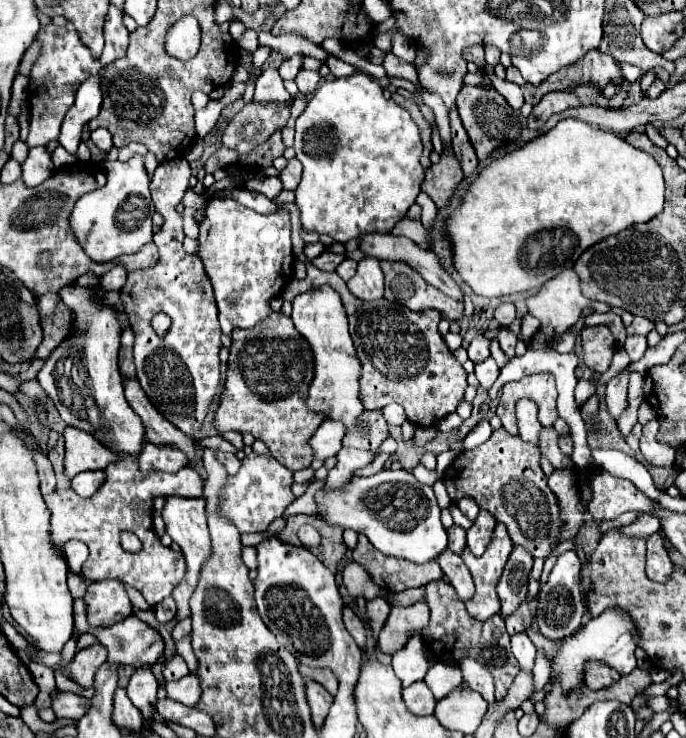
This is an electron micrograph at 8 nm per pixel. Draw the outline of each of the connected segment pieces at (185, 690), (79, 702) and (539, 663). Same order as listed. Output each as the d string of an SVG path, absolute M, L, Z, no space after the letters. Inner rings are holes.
M190 673L182 681L171 681L164 685L167 697L184 703L186 707L194 707L194 703L200 701L200 679Z
M58 691L52 697L52 709L58 719L80 719L86 713L86 705L90 707L90 701L86 697L70 691Z
M538 651L536 663L534 663L534 685L536 685L536 691L544 689L548 681L550 681L550 661L544 661L542 651Z

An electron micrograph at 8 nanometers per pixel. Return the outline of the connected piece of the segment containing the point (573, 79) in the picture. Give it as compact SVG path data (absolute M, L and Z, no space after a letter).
M592 49L582 59L572 63L570 67L562 67L562 71L556 71L554 75L550 75L550 79L546 79L538 87L526 83L516 67L506 69L506 79L512 83L518 83L522 87L526 103L536 105L542 99L542 95L546 95L550 91L560 91L560 89L572 89L576 83L588 83L590 81L590 83L596 83L598 87L604 89L608 81L620 83L622 73L620 73L612 55L606 55L598 49Z

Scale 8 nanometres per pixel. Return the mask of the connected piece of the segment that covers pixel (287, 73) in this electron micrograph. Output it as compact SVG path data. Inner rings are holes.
M294 55L294 57L286 59L278 69L281 78L283 80L294 80L298 71L302 69L302 59L304 59L304 55Z

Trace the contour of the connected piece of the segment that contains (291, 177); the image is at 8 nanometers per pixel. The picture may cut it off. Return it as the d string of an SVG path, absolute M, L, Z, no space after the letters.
M290 159L288 161L288 165L280 171L280 181L282 181L282 185L284 185L284 189L296 189L298 187L298 183L300 183L300 173L302 173L302 165L300 165L300 161L298 159Z

